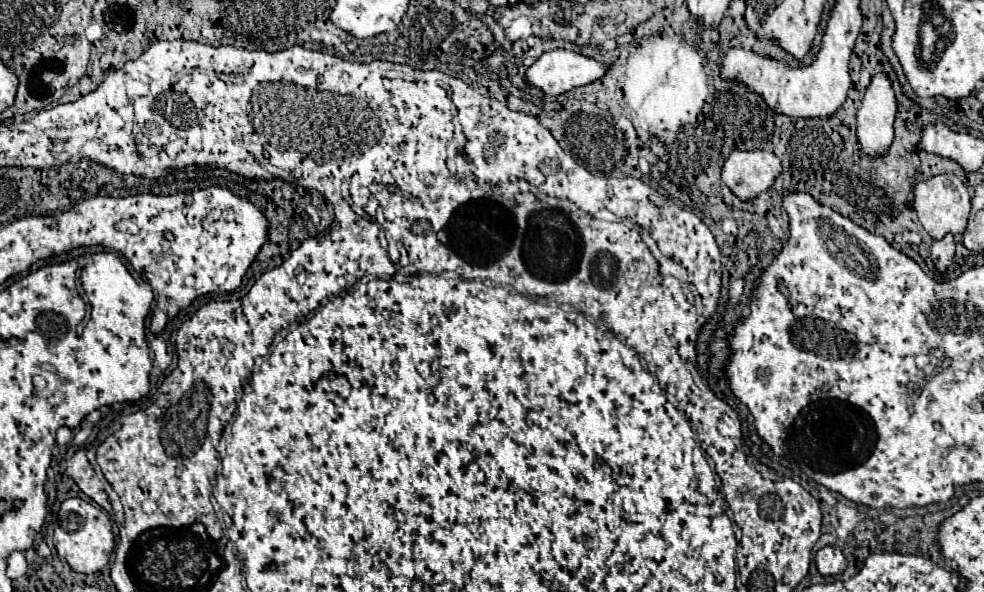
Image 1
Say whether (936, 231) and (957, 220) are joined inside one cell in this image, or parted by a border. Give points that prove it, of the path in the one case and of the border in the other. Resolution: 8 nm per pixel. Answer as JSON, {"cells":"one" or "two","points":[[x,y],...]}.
{"cells":"one","points":[[946,222]]}

